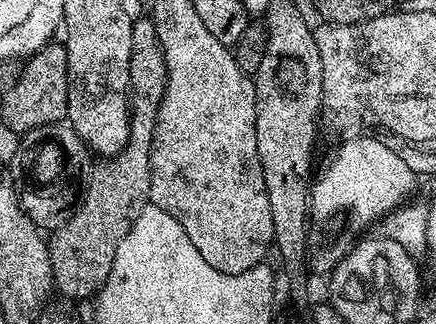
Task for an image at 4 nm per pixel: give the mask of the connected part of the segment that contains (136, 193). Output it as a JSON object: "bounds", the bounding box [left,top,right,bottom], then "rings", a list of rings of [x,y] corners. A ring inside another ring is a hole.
{"bounds":[48,19,167,300],"rings":[[[134,19],[132,26],[130,89],[130,126],[127,144],[120,153],[104,159],[90,173],[85,193],[77,211],[57,230],[48,235],[49,259],[53,284],[58,295],[69,300],[89,298],[100,294],[104,288],[115,251],[138,219],[139,212],[147,206],[151,188],[151,152],[155,126],[163,92],[166,91],[167,68],[162,45],[152,19]]]}

